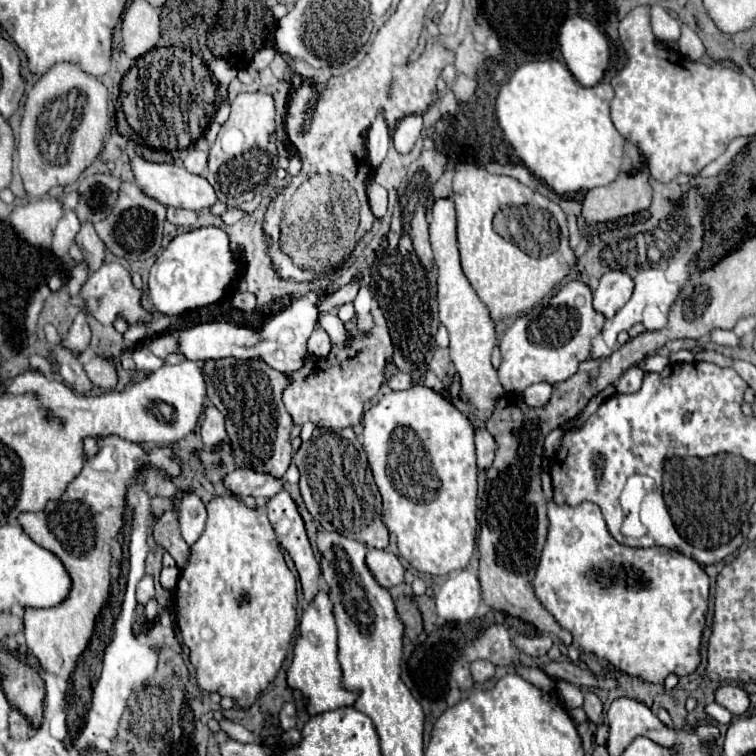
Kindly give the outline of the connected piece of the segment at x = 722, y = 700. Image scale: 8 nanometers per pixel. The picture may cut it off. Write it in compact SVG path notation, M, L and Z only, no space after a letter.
M722 685L714 691L714 699L718 705L726 707L732 715L742 715L748 711L750 707L750 699L746 695L744 689L740 689L738 685Z

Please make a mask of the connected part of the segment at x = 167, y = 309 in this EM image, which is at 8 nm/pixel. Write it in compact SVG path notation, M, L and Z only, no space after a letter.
M202 227L174 237L154 261L148 277L148 295L158 313L172 317L220 301L236 273L238 261L230 249L228 235L218 227Z

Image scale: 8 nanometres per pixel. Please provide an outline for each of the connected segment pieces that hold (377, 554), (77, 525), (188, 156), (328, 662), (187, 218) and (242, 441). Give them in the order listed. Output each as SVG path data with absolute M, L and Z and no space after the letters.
M368 549L364 561L366 561L366 567L372 571L374 579L382 587L390 589L404 581L404 567L394 553L380 551L380 549Z
M110 435L98 439L98 453L86 457L82 471L74 477L58 501L48 501L38 513L24 511L18 515L18 523L24 533L40 547L52 551L64 563L64 569L72 581L68 597L56 607L24 609L24 635L28 649L40 661L42 669L64 679L70 677L78 657L86 649L94 631L94 621L108 601L112 559L110 539L116 537L122 527L126 483L136 477L136 471L142 463L150 463L172 477L180 475L180 463L172 459L168 447L146 451L142 445Z
M202 136L194 145L182 150L180 155L185 169L188 169L194 175L206 175L208 149L210 149L210 144Z
M320 589L318 595L306 605L300 621L300 637L294 645L294 659L288 669L288 685L300 689L308 699L308 711L312 715L332 711L344 705L352 705L356 693L346 691L340 681L340 663L338 663L338 631L334 619L334 603L326 589Z
M168 207L168 217L170 223L178 225L178 227L190 227L196 223L196 211L186 211L186 209L172 209Z
M218 359L206 361L204 369L208 381L208 399L226 417L228 443L234 447L234 457L262 473L276 473L282 477L292 461L292 417L284 407L282 393L290 387L290 377L266 365L262 359Z

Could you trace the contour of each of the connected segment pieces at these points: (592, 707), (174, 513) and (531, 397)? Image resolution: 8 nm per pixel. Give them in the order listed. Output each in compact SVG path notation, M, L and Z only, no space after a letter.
M584 693L584 705L582 705L584 713L588 715L588 719L594 723L594 725L600 725L604 721L604 715L602 715L602 701L596 693Z
M170 509L166 511L156 523L154 523L154 529L152 529L152 535L154 535L154 541L164 547L176 561L176 567L182 569L188 561L188 553L190 553L190 547L186 545L186 541L182 539L180 535L180 527L178 527L178 509Z
M536 383L536 385L530 385L524 391L524 401L530 407L540 407L540 405L546 405L548 403L550 393L552 393L552 387L548 383Z

